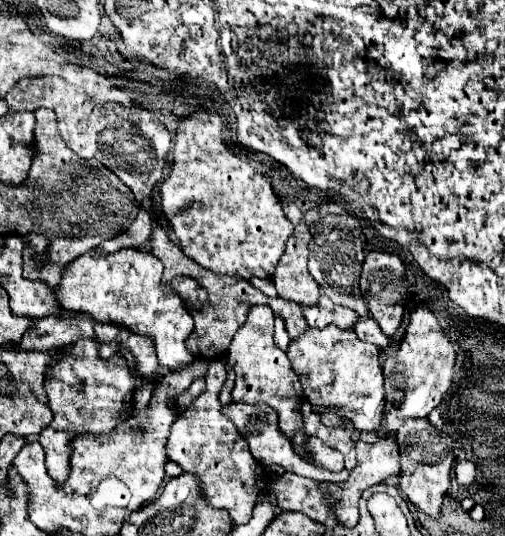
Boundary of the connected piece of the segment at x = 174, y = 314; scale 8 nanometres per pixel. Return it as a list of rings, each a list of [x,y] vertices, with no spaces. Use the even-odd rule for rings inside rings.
[[[123,248],[111,256],[87,252],[67,264],[63,280],[57,286],[57,296],[65,310],[89,312],[97,322],[115,322],[131,332],[151,336],[159,364],[173,370],[193,360],[185,348],[185,338],[193,332],[193,318],[181,298],[163,286],[161,276],[161,260],[139,248]]]

